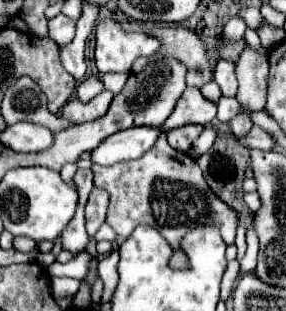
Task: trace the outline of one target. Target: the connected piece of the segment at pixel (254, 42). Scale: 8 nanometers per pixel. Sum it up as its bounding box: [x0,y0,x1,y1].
[244,28,268,56]

